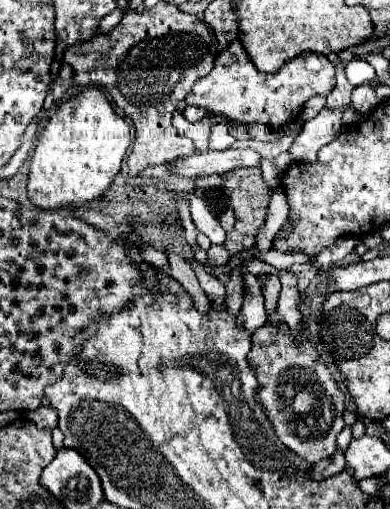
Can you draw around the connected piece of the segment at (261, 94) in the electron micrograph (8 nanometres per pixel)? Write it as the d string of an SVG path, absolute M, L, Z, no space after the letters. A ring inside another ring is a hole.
M234 39L224 51L218 53L212 71L208 73L208 77L200 77L200 81L196 81L196 85L192 87L192 91L186 97L188 105L196 105L206 109L212 115L226 115L234 121L242 121L242 123L264 123L270 127L282 127L294 119L300 117L304 103L314 97L314 95L330 95L334 89L334 63L322 55L322 53L304 53L300 57L294 57L292 61L284 63L276 73L260 73L256 69L256 65L252 65L248 53L244 53L244 47L238 39Z

